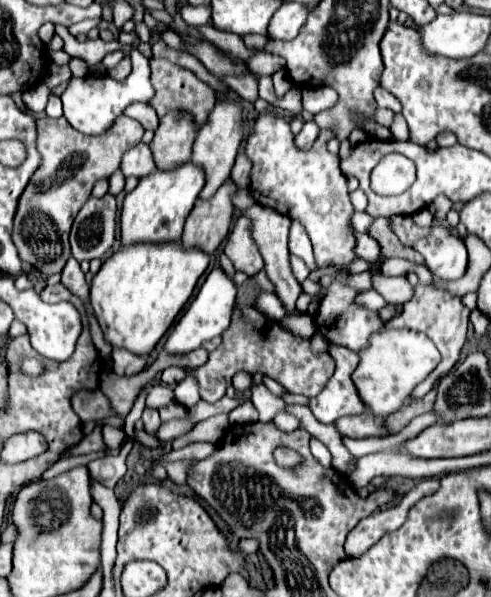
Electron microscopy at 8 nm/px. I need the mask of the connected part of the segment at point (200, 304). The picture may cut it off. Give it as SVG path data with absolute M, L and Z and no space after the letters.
M218 266L214 268L206 282L202 284L198 296L192 300L192 304L188 306L188 310L184 312L184 316L178 320L178 324L174 326L174 330L168 334L166 346L164 350L172 352L172 354L186 354L190 350L196 350L202 346L202 342L220 336L232 318L232 310L234 310L234 300L236 300L236 284L232 282L232 278Z

